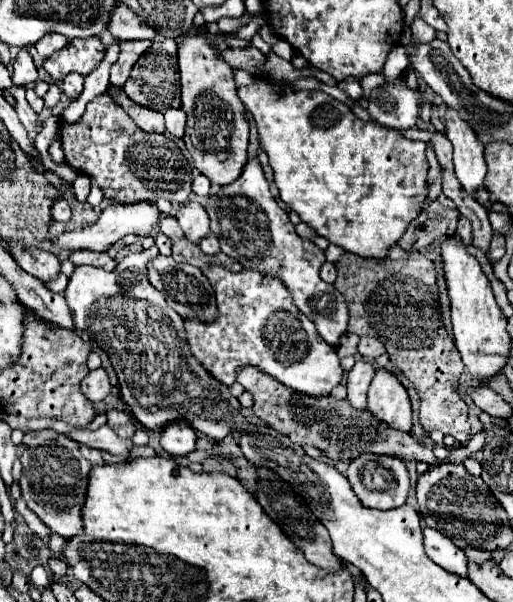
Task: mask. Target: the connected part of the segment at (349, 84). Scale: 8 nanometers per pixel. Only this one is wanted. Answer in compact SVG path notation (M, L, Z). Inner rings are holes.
M348 77L348 79L344 79L344 81L340 81L338 83L338 87L340 89L344 89L344 91L347 92L350 97L352 97L352 100L356 100L355 102L359 102L360 100L360 81L353 78L353 77Z

